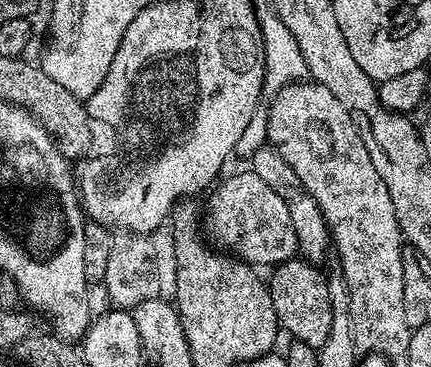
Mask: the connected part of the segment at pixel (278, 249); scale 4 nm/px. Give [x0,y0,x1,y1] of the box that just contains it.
[203,172,297,268]

